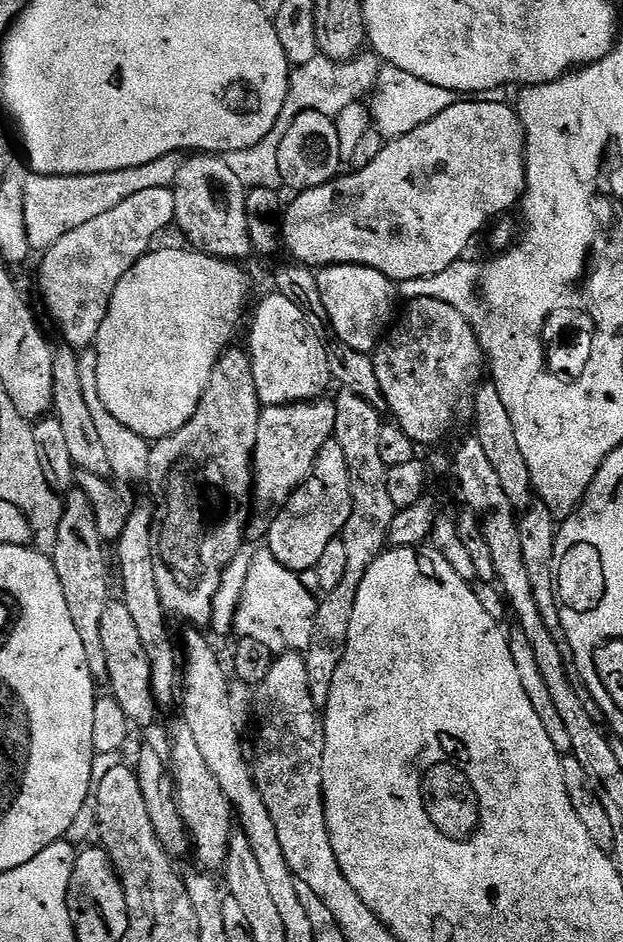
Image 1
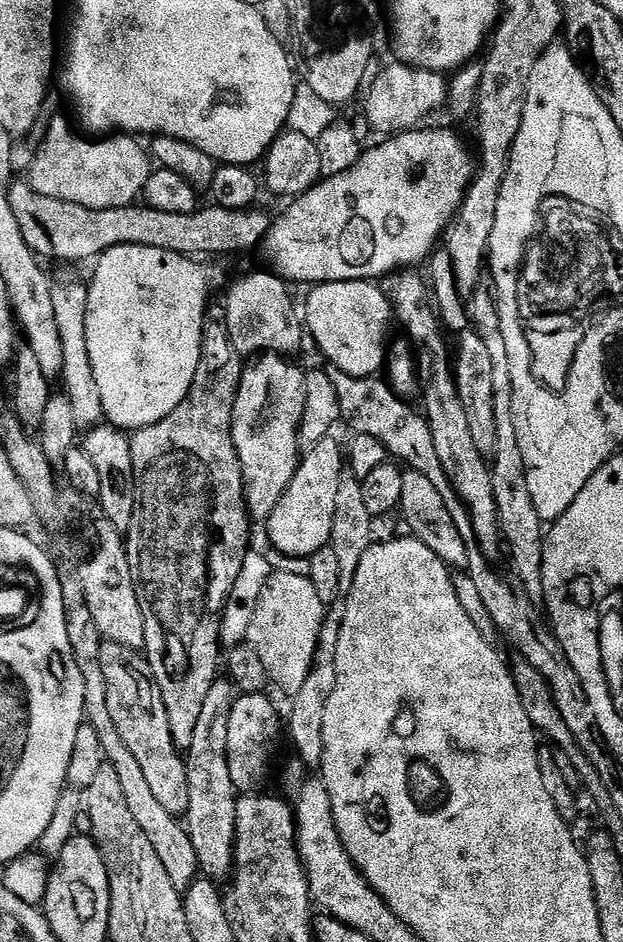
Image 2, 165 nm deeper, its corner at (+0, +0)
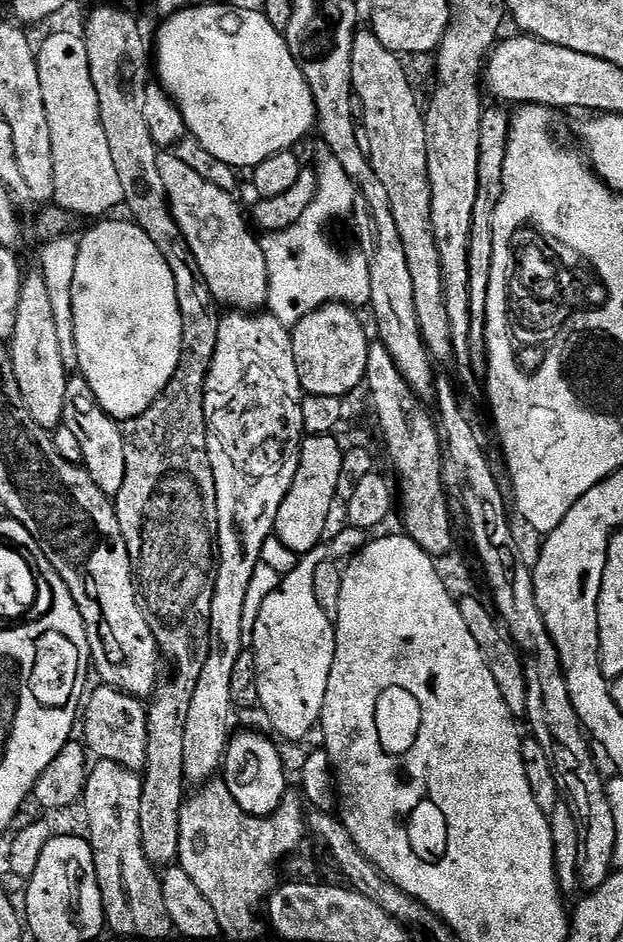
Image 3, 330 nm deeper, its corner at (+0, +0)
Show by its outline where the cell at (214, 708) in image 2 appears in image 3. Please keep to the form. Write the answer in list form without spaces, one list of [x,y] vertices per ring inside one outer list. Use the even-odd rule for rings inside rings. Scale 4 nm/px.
[[[232,310],[221,315],[218,326],[218,346],[214,350],[212,365],[206,378],[204,387],[204,413],[208,423],[208,453],[210,454],[210,466],[214,470],[214,482],[216,483],[216,505],[218,506],[218,522],[216,523],[216,543],[218,549],[218,567],[214,572],[214,598],[210,606],[210,646],[208,657],[202,666],[202,674],[198,678],[198,686],[194,690],[192,700],[188,703],[186,715],[183,717],[184,726],[184,779],[189,785],[200,786],[213,779],[221,771],[224,758],[224,749],[228,747],[230,731],[228,732],[228,715],[234,712],[232,703],[232,679],[234,678],[234,662],[238,662],[240,653],[246,648],[246,621],[243,606],[246,601],[246,590],[249,589],[250,580],[254,575],[255,566],[261,561],[260,551],[268,536],[273,535],[278,510],[294,482],[294,474],[298,470],[300,461],[300,446],[302,437],[305,435],[304,423],[302,422],[302,389],[299,382],[298,366],[295,364],[292,347],[292,333],[278,318],[271,314],[253,314],[243,310]]]

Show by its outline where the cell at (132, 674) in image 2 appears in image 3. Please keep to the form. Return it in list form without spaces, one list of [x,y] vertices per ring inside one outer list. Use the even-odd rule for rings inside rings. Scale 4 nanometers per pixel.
[[[99,686],[92,692],[92,697],[88,700],[88,709],[82,712],[82,728],[84,724],[83,743],[87,751],[93,757],[109,760],[115,764],[120,764],[124,768],[140,770],[147,762],[147,742],[148,742],[148,708],[145,707],[137,697],[128,696],[124,692],[119,692],[116,688]]]

